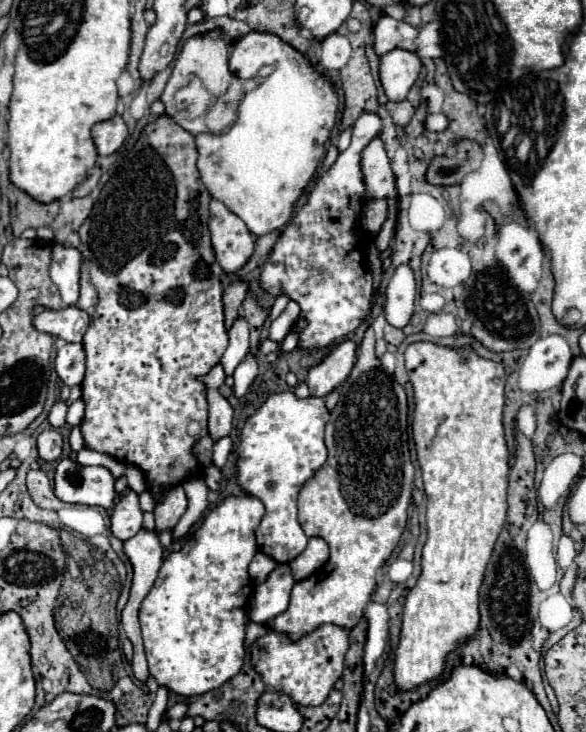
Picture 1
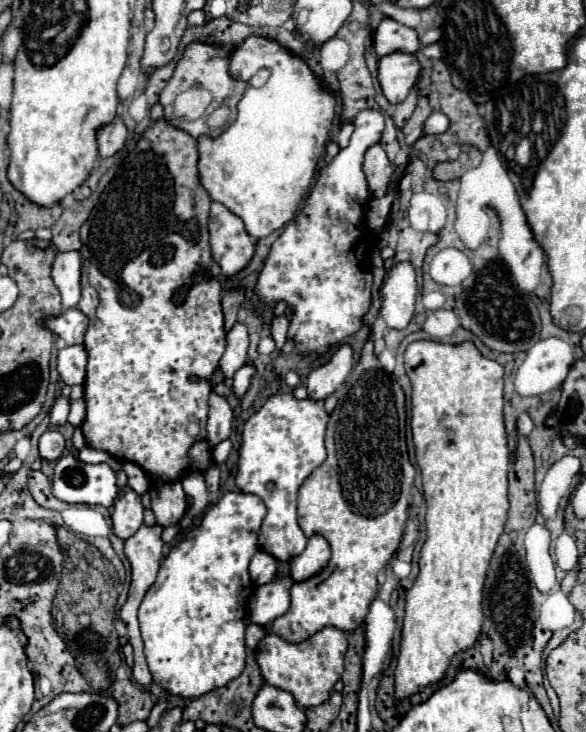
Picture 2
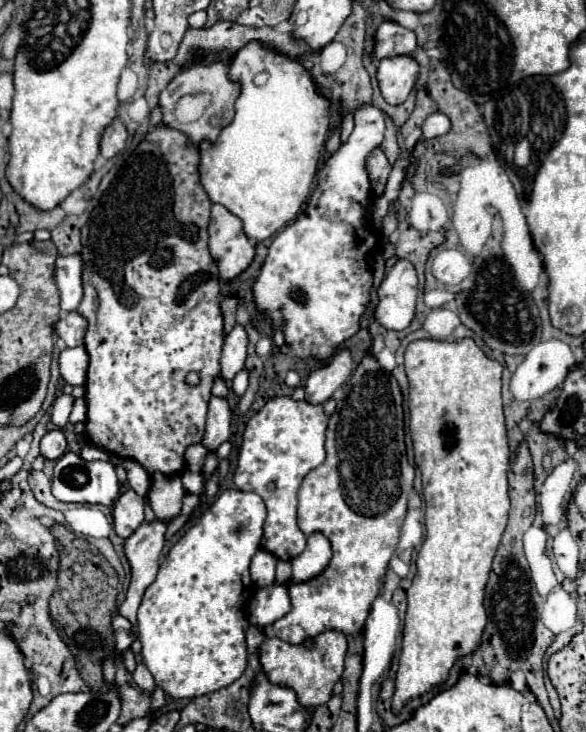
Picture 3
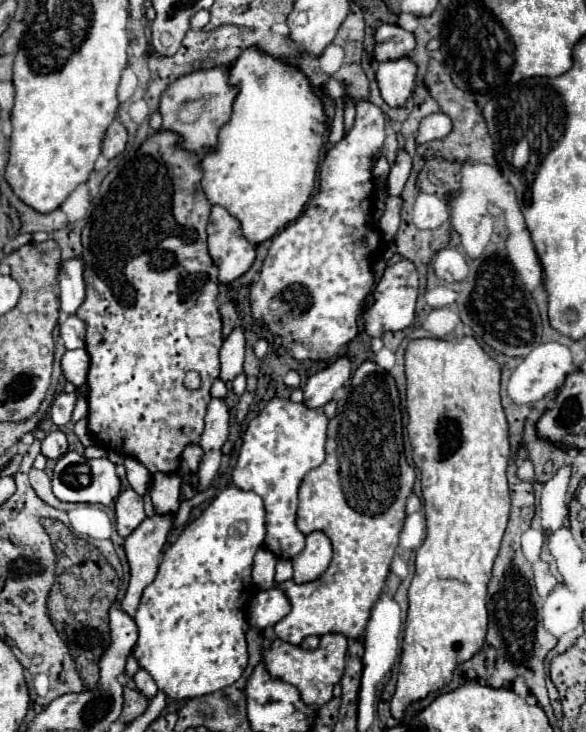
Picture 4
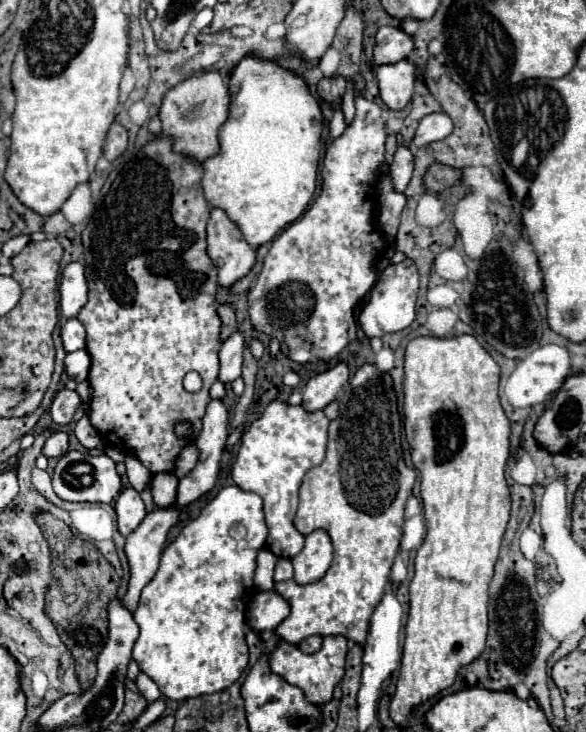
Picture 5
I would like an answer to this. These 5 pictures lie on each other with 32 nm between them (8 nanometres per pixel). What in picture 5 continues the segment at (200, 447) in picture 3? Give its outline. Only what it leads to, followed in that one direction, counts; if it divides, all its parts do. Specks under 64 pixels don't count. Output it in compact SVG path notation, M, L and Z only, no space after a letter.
M186 444L186 446L184 446L184 450L180 452L178 460L176 460L174 474L176 474L178 478L186 476L188 472L192 472L192 470L194 470L196 462L198 462L198 448L196 448L194 444Z

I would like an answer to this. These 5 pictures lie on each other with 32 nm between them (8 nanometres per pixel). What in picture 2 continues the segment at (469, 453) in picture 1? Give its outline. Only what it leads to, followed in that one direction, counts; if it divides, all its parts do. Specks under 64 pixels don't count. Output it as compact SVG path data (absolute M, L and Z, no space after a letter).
M432 340L412 342L404 352L406 374L412 382L412 438L416 462L422 470L426 496L426 542L420 550L420 574L406 592L404 626L396 662L396 700L420 692L424 686L442 680L450 658L470 648L482 628L482 586L486 570L504 530L508 514L508 466L510 452L504 432L504 368L484 358L472 342L458 346Z

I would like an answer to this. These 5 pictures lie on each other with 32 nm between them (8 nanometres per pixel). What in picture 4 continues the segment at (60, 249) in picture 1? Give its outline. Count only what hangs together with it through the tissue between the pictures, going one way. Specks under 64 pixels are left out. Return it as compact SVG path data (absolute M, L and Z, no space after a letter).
M62 260L58 270L60 286L60 310L64 314L74 314L84 302L84 278L82 278L82 260Z

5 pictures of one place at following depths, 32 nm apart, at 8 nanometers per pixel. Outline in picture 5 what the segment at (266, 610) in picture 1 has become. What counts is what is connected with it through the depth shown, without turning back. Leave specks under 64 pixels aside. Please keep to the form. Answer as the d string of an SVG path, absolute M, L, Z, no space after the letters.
M274 590L258 592L254 596L254 602L250 604L248 624L258 632L274 630L288 614L290 614L290 604L278 592Z

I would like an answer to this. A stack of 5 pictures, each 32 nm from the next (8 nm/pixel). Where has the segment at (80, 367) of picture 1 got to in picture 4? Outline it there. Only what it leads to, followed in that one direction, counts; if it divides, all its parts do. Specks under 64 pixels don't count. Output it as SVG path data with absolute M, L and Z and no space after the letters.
M84 348L66 350L62 356L62 374L74 386L82 386L86 382L88 366L90 366L90 358Z

